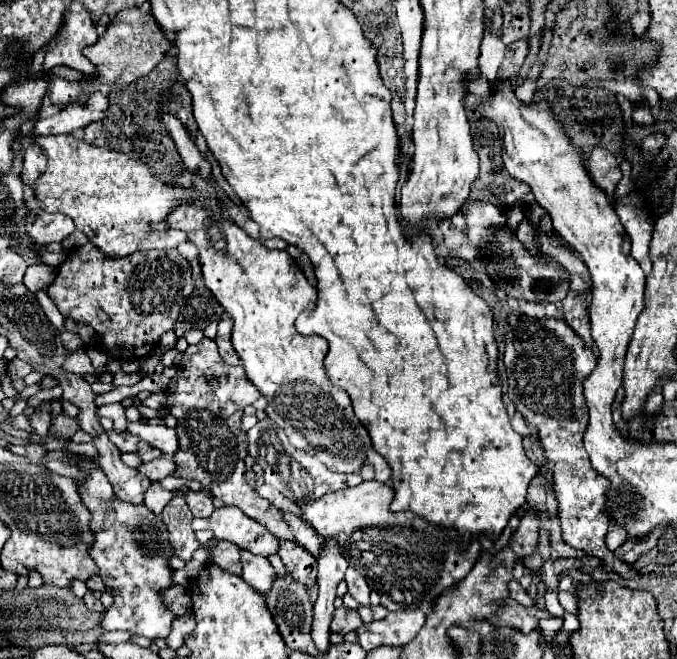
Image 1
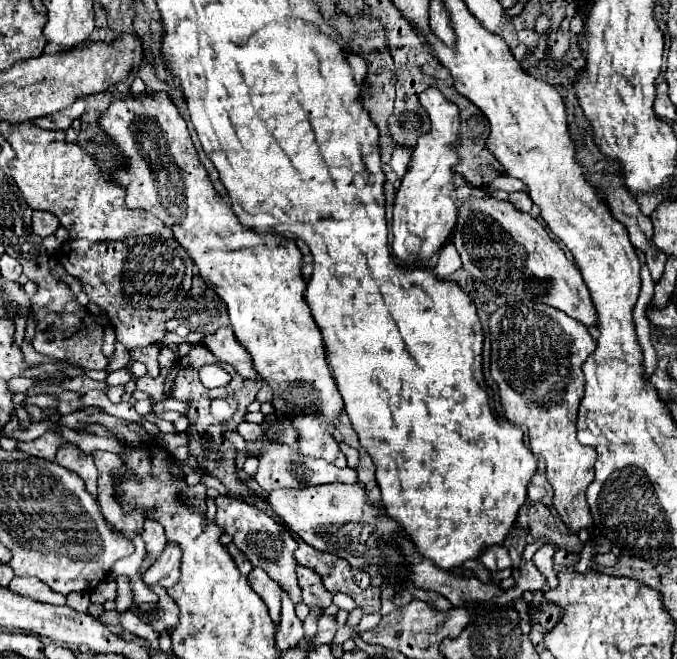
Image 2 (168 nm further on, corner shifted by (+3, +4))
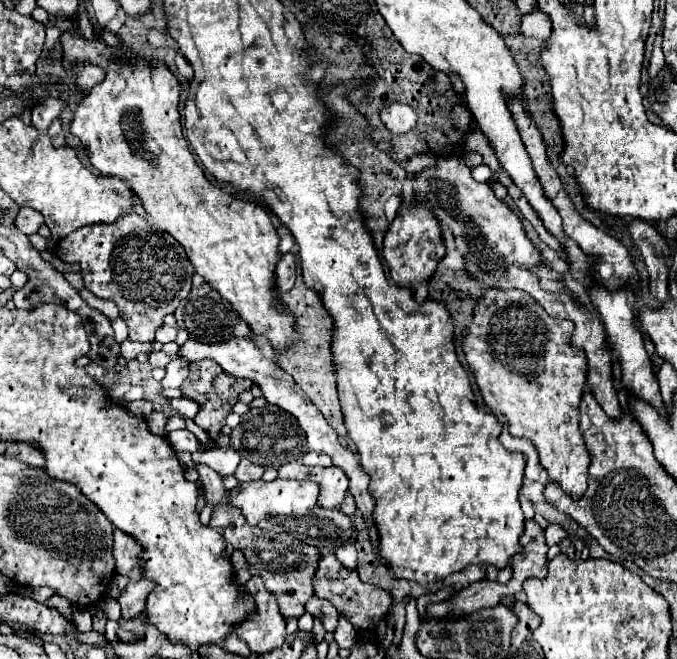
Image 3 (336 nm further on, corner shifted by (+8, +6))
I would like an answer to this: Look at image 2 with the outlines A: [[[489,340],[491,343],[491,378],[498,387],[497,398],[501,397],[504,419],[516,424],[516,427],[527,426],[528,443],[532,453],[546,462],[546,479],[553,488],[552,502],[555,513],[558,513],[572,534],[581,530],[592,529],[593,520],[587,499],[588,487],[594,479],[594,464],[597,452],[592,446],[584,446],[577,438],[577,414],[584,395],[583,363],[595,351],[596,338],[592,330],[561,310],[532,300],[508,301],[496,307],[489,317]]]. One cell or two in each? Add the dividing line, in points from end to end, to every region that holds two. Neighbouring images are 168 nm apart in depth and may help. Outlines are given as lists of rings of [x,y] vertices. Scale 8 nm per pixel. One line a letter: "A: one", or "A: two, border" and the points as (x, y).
A: one

